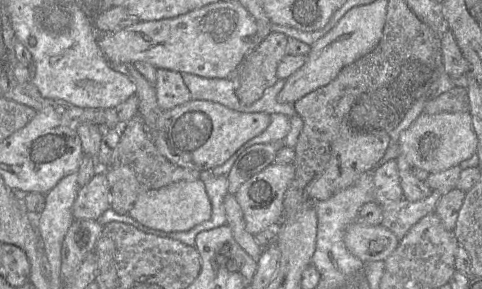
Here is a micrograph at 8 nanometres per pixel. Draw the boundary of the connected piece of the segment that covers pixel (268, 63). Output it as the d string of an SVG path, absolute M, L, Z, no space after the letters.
M272 32L250 52L239 69L236 96L243 105L260 99L264 91L277 81L277 68L286 53L288 37Z

